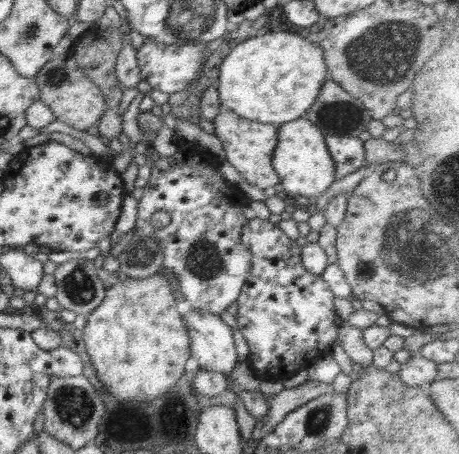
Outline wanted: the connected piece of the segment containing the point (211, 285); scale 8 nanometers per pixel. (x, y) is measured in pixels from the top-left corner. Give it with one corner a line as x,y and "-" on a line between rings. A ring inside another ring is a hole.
176,141
178,151
173,157
161,157
151,165
151,175
143,187
143,195
138,202
138,219
135,223
135,236
152,236
157,239
164,255
163,266
178,280
182,296
199,313
215,314
220,317
240,294
245,283
245,274
250,270
252,255
241,241
241,230
247,221
243,214
246,200
238,190
227,182
220,172
220,161
205,148
195,142
-
155,212
170,215
170,223
162,229
155,229
150,220

